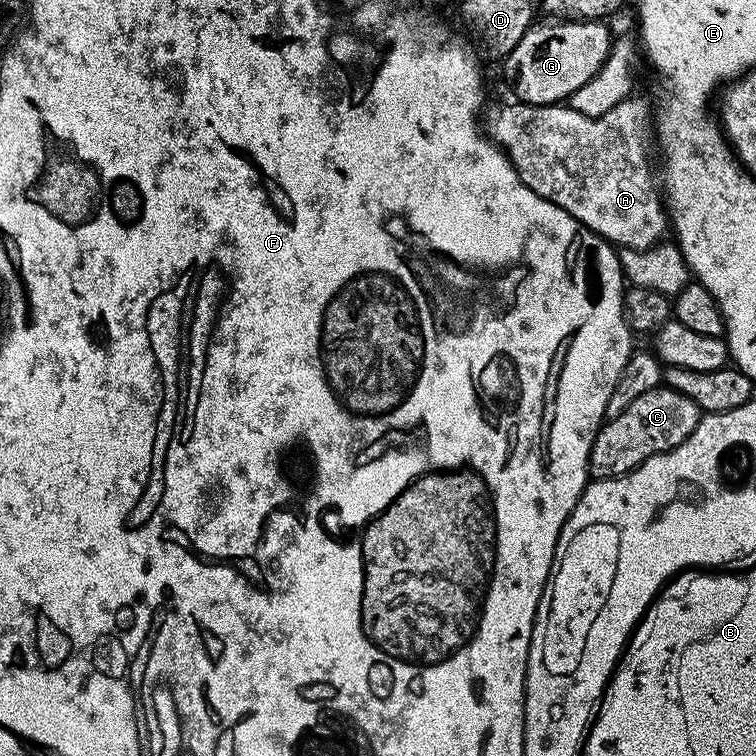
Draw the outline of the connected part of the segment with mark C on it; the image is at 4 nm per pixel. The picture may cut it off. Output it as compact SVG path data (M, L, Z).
M661 386L638 394L618 418L607 418L594 438L588 471L592 480L609 480L633 472L646 458L674 450L694 434L702 413L696 403L678 390Z

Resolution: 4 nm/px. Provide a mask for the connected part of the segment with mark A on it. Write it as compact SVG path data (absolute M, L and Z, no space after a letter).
M636 94L629 96L627 100L618 102L618 106L614 106L614 110L606 110L606 114L601 116L578 114L578 110L574 110L564 102L559 104L521 104L519 102L511 102L512 104L504 104L501 108L489 107L486 112L486 131L492 143L504 149L505 154L510 158L510 162L518 170L522 182L526 182L526 186L530 186L530 190L534 190L534 194L554 202L554 206L562 206L562 210L566 210L566 214L574 217L580 223L580 227L589 228L590 231L597 232L609 244L619 246L621 249L634 248L637 252L641 252L647 248L656 247L657 244L665 239L664 231L666 233L669 231L670 216L666 211L661 185L657 181L656 184L652 181L652 164L648 161L650 108L648 112L647 106L639 100L638 96Z

